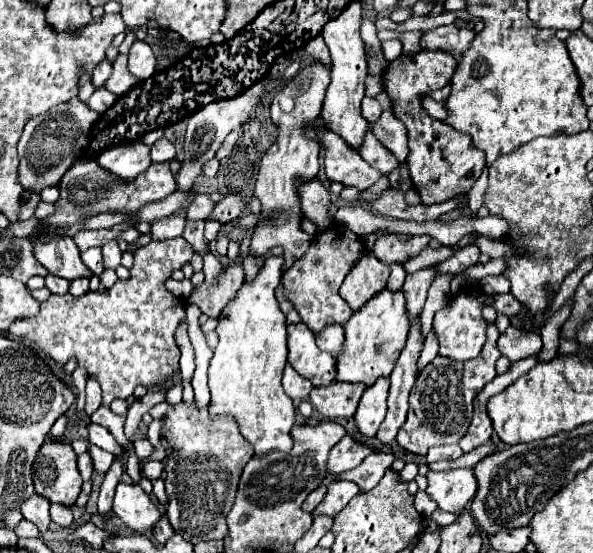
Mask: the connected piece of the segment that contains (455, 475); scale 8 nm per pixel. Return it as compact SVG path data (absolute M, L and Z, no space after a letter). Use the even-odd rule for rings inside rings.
M453 469L443 473L429 471L427 479L429 479L429 487L427 487L429 497L437 501L439 509L455 515L467 509L477 489L477 481L471 469Z

